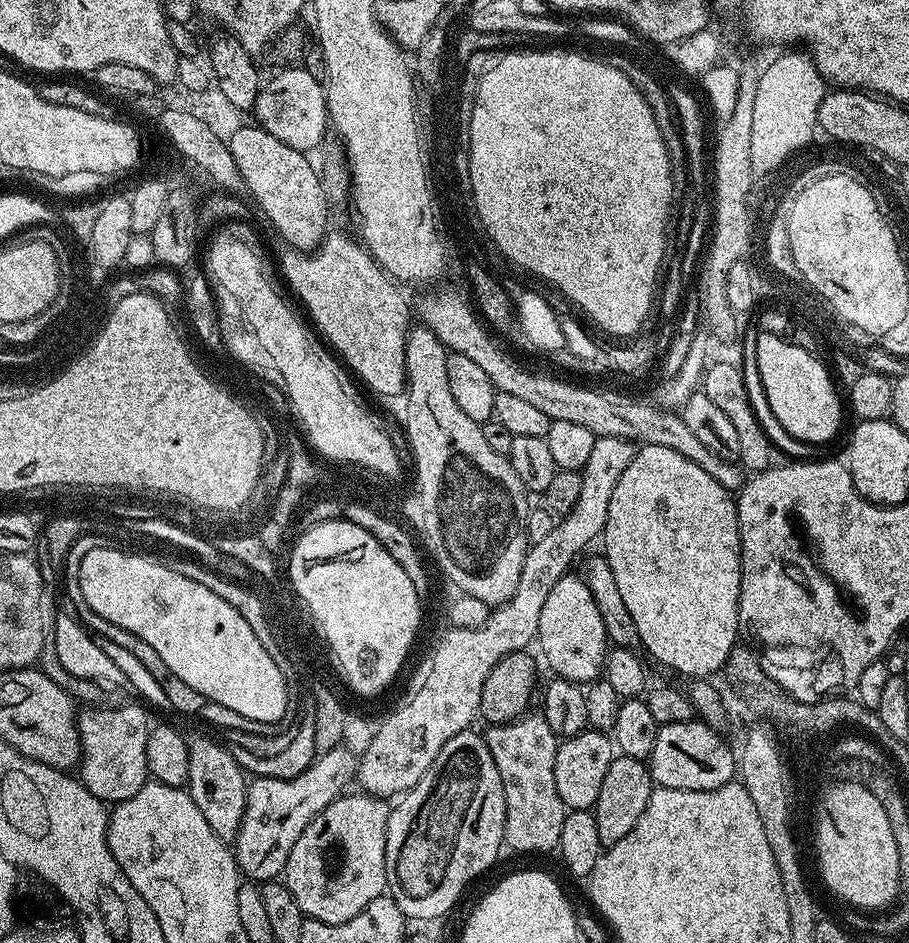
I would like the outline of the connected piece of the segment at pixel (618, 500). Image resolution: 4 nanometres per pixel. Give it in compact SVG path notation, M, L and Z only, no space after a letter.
M645 444L637 451L636 456L626 466L622 478L618 478L618 486L614 486L614 494L610 497L610 514L606 514L606 526L602 537L602 554L608 560L610 570L614 570L614 582L618 582L618 591L626 602L626 610L630 610L630 618L634 618L634 626L638 626L640 648L648 651L658 663L672 672L687 678L708 678L724 665L732 649L737 647L736 632L741 631L738 618L738 602L740 601L740 527L736 513L736 501L733 493L724 488L702 466L690 462L690 458L682 458L678 450L670 450L666 446Z

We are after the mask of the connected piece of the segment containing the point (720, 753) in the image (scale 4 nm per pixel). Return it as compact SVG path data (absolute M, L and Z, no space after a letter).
M699 719L661 724L656 729L654 750L646 763L652 779L661 788L674 790L714 790L733 783L738 772L738 756L716 737L717 733Z

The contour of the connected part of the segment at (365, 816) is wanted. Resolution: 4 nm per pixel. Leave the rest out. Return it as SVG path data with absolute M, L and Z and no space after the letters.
M341 794L333 804L326 806L312 819L310 826L302 830L302 838L294 842L290 858L282 873L282 883L294 894L294 902L304 911L305 917L327 924L350 922L354 914L366 910L374 898L385 895L386 882L386 826L390 804L387 799L359 794Z

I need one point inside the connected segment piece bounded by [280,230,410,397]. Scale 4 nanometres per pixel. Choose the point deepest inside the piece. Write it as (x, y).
(355, 304)

